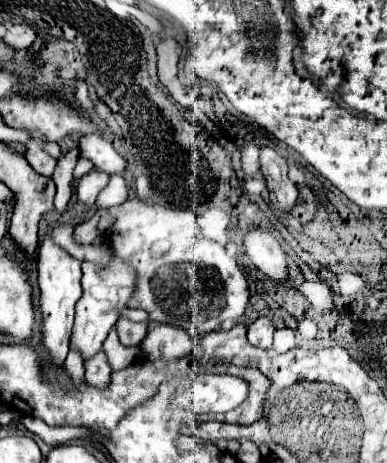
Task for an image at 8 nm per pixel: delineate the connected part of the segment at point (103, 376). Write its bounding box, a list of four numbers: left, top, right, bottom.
[84,350,110,386]

